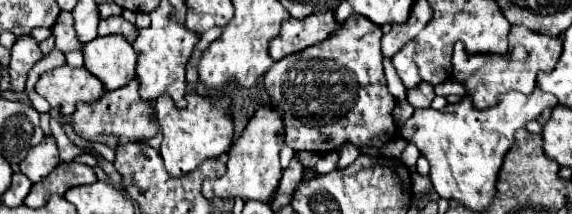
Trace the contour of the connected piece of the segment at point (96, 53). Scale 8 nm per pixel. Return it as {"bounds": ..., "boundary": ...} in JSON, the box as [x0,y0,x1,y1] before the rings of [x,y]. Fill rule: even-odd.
{"bounds":[84,37,136,91],"boundary":[[[96,37],[84,47],[84,65],[104,83],[106,91],[114,91],[134,79],[136,53],[124,37]]]}

